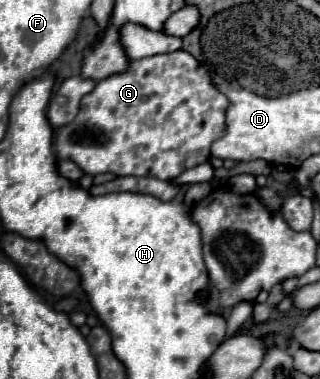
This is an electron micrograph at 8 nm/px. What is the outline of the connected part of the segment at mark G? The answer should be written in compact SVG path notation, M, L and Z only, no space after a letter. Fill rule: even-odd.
M179 49L173 53L143 57L131 61L127 73L117 73L103 79L81 99L77 117L59 127L55 133L55 155L59 159L75 161L79 169L89 175L113 173L171 181L183 171L193 169L211 157L213 141L223 137L227 131L225 113L229 105L229 99L217 89L209 71L191 53Z

